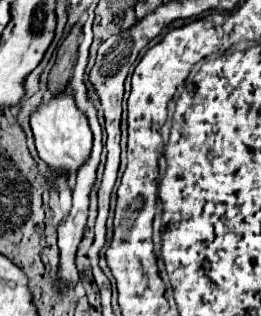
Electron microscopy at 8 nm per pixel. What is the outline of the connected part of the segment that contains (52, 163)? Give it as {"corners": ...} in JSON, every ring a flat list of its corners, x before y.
{"corners":[[58,95,48,105,40,105,38,111,30,117,30,125,36,139,36,149,40,159,48,165,54,177,76,173,84,161,88,161,88,153,92,151,92,133,84,113,80,113,70,95]]}

